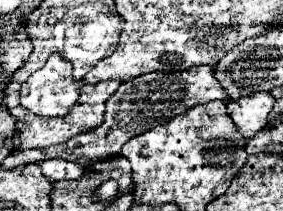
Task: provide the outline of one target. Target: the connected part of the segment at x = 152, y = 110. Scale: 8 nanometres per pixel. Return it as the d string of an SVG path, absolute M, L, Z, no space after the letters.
M198 65L188 71L178 71L178 73L144 73L132 81L126 81L118 87L118 91L106 101L106 121L104 125L94 131L94 133L82 133L78 137L72 137L66 145L56 145L52 149L46 149L44 155L48 159L58 157L66 161L74 161L76 165L92 164L88 159L106 159L112 155L120 155L122 145L132 139L134 135L146 133L156 125L166 123L170 117L176 117L178 113L184 113L186 109L198 105L198 103L208 103L228 99L226 89L220 85L220 81L214 77L214 69L208 65Z

